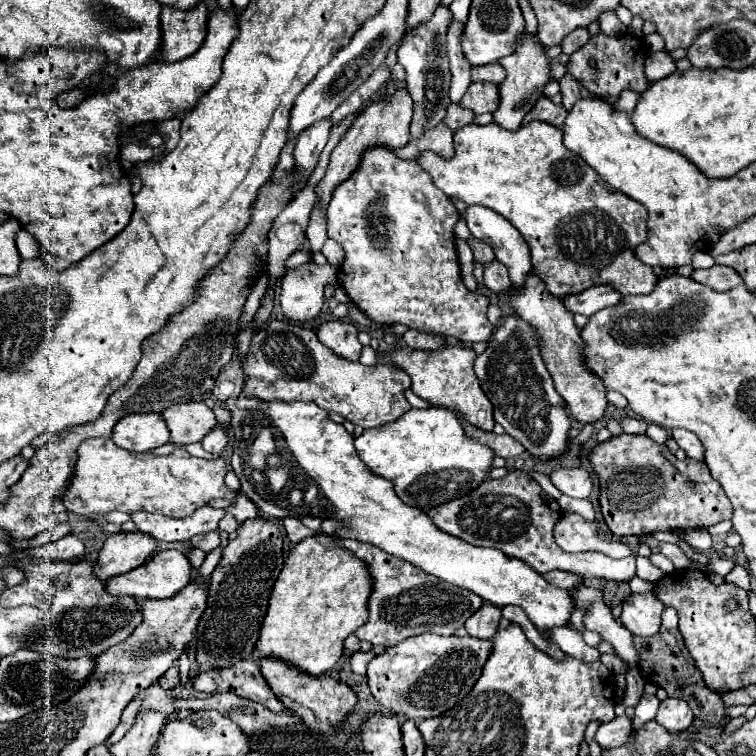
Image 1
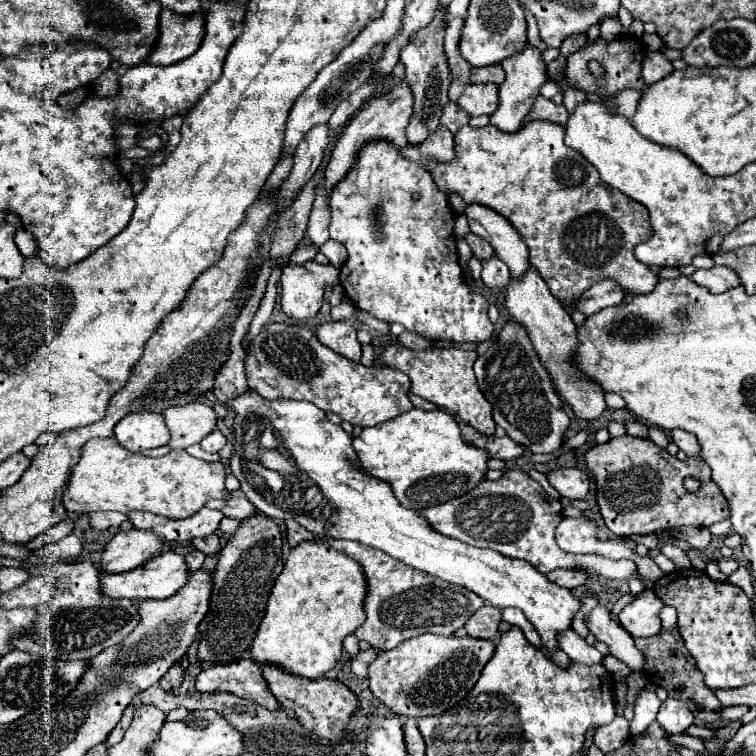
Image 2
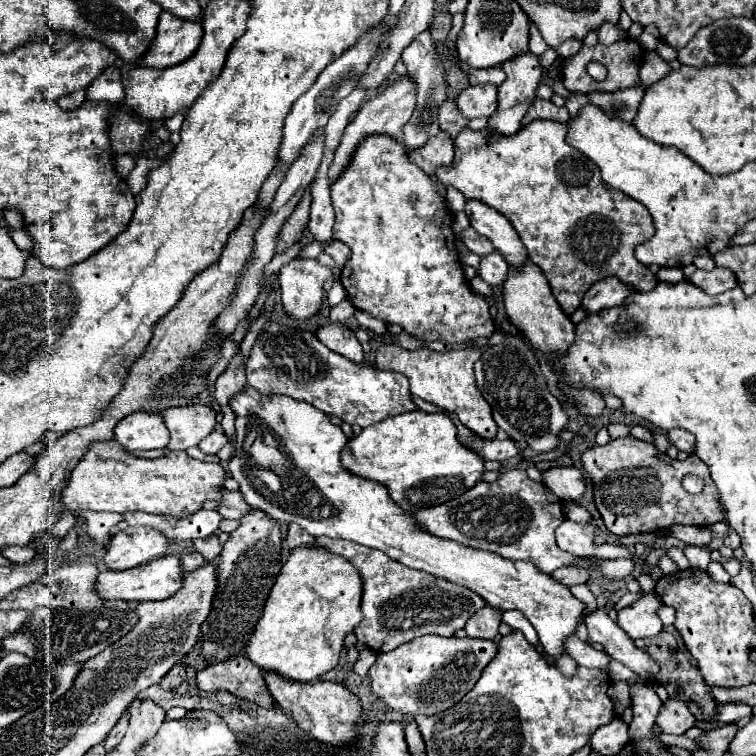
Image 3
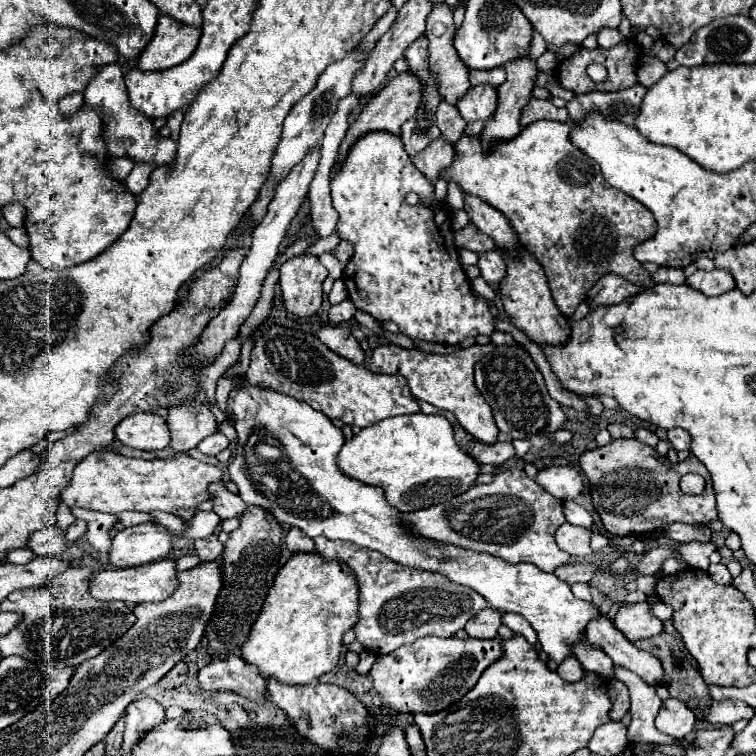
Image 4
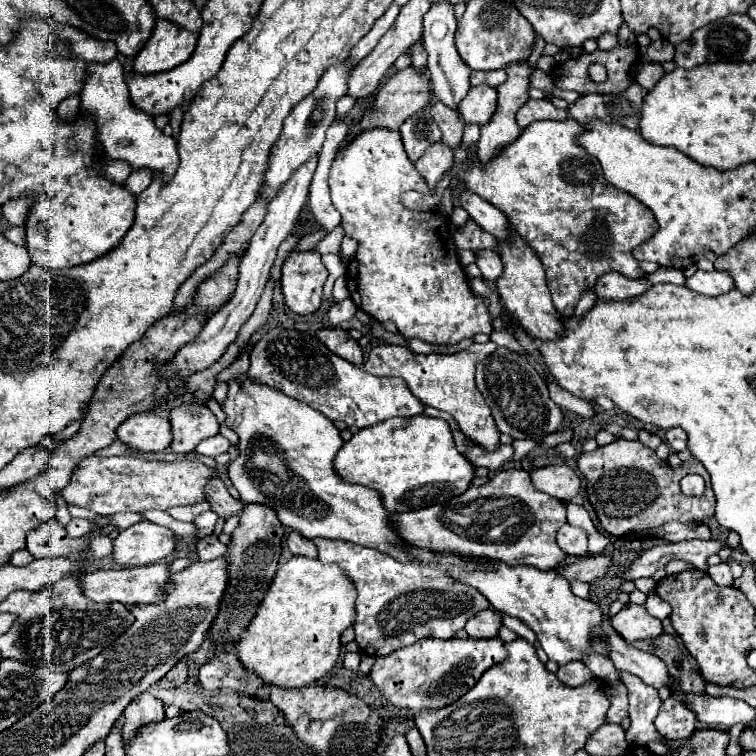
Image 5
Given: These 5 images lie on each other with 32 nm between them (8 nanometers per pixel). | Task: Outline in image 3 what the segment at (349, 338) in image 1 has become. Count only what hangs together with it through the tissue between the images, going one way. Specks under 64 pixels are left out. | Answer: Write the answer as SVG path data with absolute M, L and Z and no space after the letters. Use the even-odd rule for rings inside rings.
M326 324L318 328L316 336L336 354L346 356L348 360L362 364L364 362L364 352L360 342L356 340L354 332L346 324Z

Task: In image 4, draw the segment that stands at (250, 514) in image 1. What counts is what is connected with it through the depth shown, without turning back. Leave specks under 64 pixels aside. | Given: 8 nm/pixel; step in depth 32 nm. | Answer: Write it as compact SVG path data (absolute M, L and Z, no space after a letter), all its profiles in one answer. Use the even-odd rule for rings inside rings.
M212 482L208 486L208 492L212 494L212 504L214 504L214 512L226 520L226 518L234 518L234 516L242 516L242 512L248 508L240 496L230 494L224 486L224 482Z

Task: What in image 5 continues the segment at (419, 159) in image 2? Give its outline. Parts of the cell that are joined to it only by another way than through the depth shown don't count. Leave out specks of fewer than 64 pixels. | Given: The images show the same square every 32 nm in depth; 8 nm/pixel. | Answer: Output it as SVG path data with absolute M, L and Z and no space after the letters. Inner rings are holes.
M442 142L432 144L432 148L428 148L428 152L424 152L424 156L414 166L420 172L420 176L426 180L430 192L436 194L436 186L442 180L444 172L448 172L454 166L452 148L444 146Z

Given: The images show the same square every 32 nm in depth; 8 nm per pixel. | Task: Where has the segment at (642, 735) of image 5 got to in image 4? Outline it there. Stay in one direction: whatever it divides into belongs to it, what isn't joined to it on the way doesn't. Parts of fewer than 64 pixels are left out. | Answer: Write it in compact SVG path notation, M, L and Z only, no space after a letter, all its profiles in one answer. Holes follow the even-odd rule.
M614 666L614 676L622 680L630 690L630 714L632 724L628 726L628 742L656 742L656 744L668 744L668 736L656 730L654 718L662 706L662 700L656 694L656 688L644 684L640 676L634 672L628 672L624 668Z

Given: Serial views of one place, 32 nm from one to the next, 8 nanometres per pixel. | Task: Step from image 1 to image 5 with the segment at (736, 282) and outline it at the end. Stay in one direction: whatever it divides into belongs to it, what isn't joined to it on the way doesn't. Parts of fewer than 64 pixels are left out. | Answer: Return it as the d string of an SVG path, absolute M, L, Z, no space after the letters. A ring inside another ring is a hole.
M698 270L694 276L690 276L686 280L686 288L690 288L692 292L698 292L698 294L704 294L704 296L720 296L734 288L734 280L728 272Z

